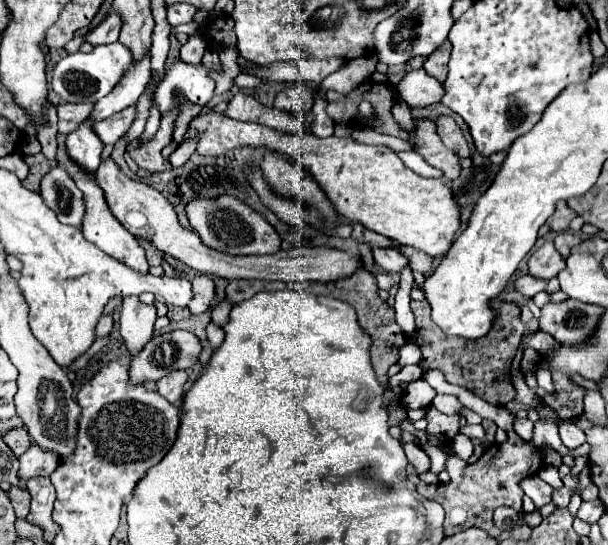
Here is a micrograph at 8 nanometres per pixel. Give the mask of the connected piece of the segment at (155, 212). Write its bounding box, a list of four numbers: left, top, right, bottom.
[97,158,363,284]

